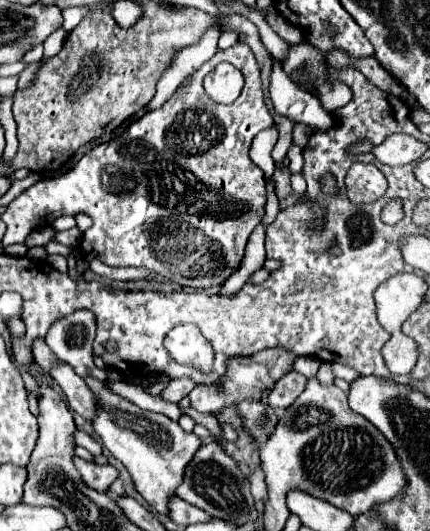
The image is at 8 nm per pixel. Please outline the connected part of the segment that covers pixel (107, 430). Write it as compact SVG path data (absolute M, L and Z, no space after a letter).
M90 375L84 381L98 399L98 411L92 419L94 433L100 437L102 445L128 469L134 479L136 491L158 513L168 513L166 501L170 495L174 495L174 489L182 481L184 467L190 463L202 441L194 433L182 431L180 425L166 415L142 411L138 405L122 399L120 395L110 391L110 387L106 387L106 381L94 379Z

